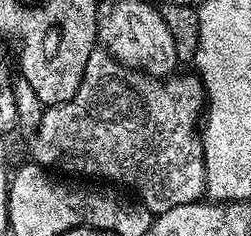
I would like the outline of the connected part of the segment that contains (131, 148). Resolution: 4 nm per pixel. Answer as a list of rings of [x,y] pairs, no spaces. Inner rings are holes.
[[[104,48],[94,49],[91,59],[87,59],[79,91],[75,91],[69,101],[48,106],[44,110],[42,121],[31,138],[32,160],[62,174],[82,173],[85,177],[106,177],[109,181],[118,181],[133,189],[129,190],[132,196],[154,215],[166,213],[171,207],[202,200],[205,156],[201,153],[199,118],[205,107],[205,88],[201,85],[200,77],[189,73],[182,77],[170,75],[164,80],[150,79],[145,75],[130,76]]]

